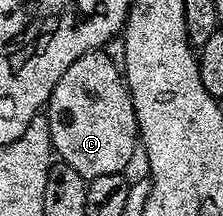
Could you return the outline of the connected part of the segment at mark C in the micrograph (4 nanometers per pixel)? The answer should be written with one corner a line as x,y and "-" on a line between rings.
107,51
81,55
61,75
45,106
45,116
54,156
88,179
122,173
133,151
141,145
131,93
120,66

